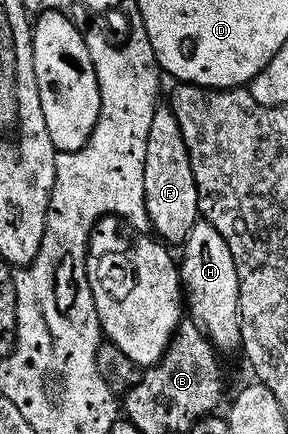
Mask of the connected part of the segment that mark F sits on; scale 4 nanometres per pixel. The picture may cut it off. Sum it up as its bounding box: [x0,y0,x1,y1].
[145,104,201,244]

